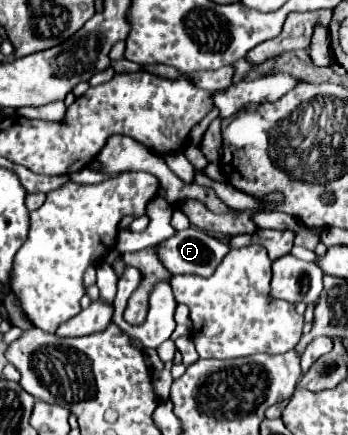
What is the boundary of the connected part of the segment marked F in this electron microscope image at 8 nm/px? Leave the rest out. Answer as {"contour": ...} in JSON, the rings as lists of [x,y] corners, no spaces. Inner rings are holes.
{"contour":[[[189,227],[159,243],[155,251],[159,261],[171,275],[193,273],[209,277],[213,275],[217,263],[221,263],[229,247],[213,235],[197,227]]]}

